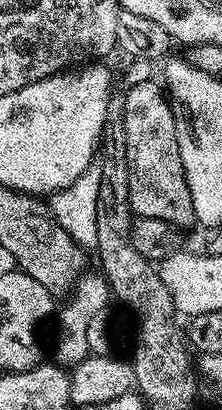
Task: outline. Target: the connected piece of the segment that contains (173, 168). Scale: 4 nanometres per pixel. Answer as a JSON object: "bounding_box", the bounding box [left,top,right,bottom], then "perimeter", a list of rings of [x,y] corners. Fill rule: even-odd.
{"bounding_box":[125,79,196,229],"perimeter":[[[143,79],[125,91],[125,132],[128,137],[129,191],[131,210],[139,219],[157,218],[178,229],[196,226],[193,197],[181,161],[175,114],[162,86]]]}

